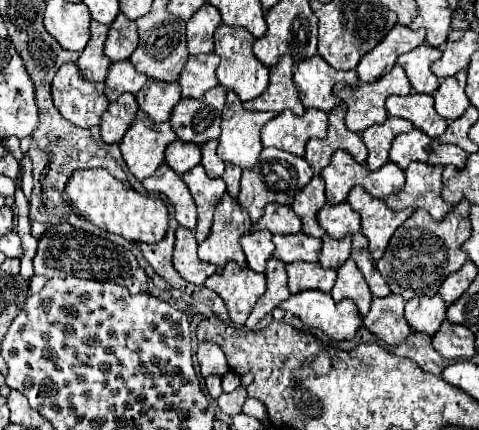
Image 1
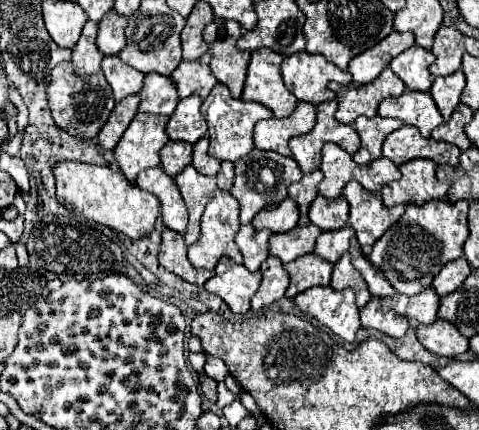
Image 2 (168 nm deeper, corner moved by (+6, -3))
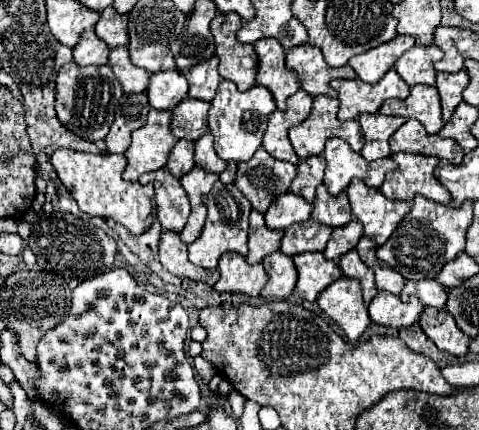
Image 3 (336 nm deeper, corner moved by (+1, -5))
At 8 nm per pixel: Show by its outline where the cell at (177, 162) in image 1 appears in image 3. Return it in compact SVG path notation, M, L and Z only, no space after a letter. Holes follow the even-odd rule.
M179 139L177 145L171 149L169 159L167 159L167 171L181 179L187 171L191 171L195 167L193 163L193 143L187 139Z

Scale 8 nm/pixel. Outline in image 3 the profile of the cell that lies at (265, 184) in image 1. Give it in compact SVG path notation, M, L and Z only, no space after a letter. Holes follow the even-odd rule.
M259 149L251 161L239 163L235 185L255 211L265 213L279 195L289 191L295 175L297 167L293 163L279 161L265 149Z

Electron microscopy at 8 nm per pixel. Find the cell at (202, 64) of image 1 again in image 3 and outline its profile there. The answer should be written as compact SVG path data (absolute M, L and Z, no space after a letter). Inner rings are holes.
M213 55L207 61L193 65L191 69L179 71L189 81L189 97L195 97L201 101L211 101L215 97L217 87L221 83L221 75L217 73L217 65L219 65L219 59L217 59L217 55Z

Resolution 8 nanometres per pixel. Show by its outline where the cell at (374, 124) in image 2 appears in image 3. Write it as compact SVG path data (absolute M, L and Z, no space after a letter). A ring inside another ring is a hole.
M381 113L373 115L359 115L359 123L365 137L365 147L361 149L361 155L367 161L375 161L381 157L389 157L389 137L405 123L405 117L387 117Z

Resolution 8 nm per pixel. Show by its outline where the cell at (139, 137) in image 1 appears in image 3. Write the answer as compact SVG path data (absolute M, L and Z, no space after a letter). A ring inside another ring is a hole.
M149 111L147 123L133 131L133 141L125 151L127 169L123 173L125 181L137 181L141 173L157 171L165 167L167 155L177 143L169 133L171 111Z

